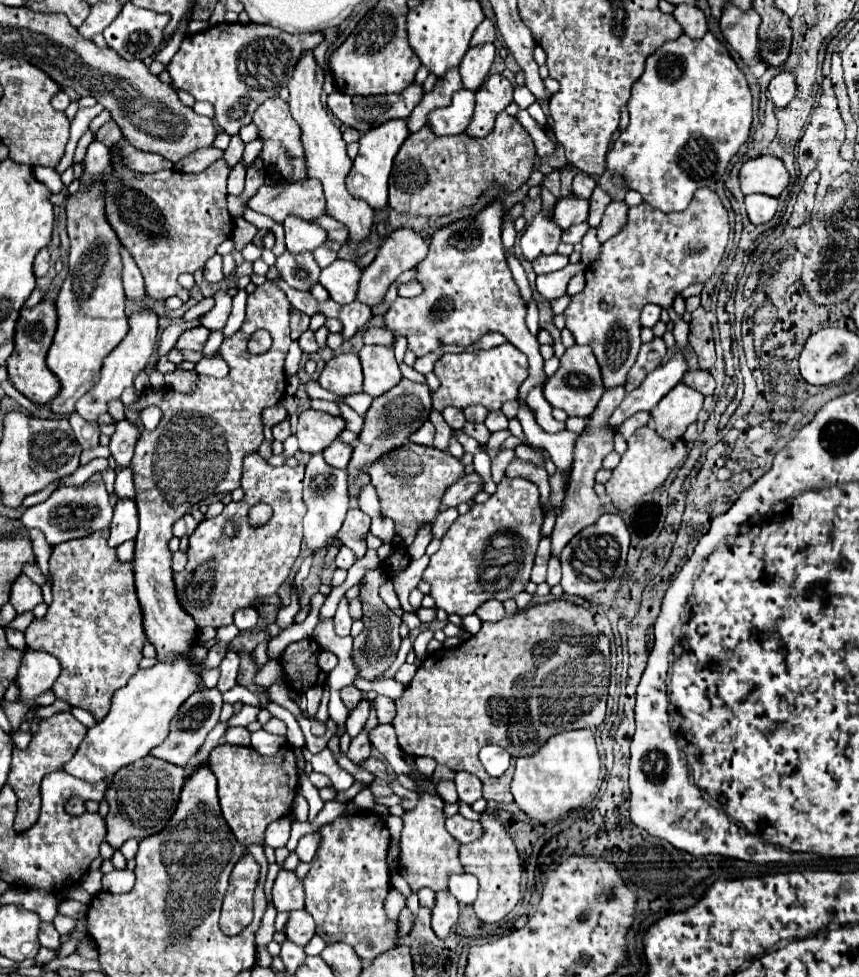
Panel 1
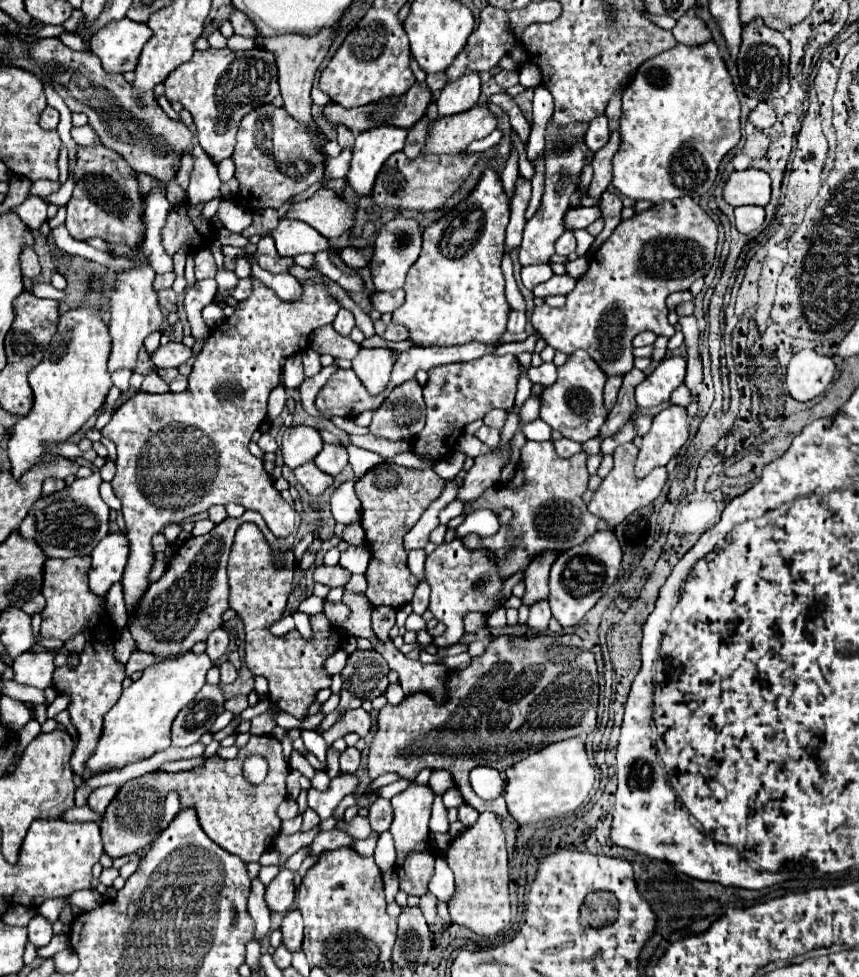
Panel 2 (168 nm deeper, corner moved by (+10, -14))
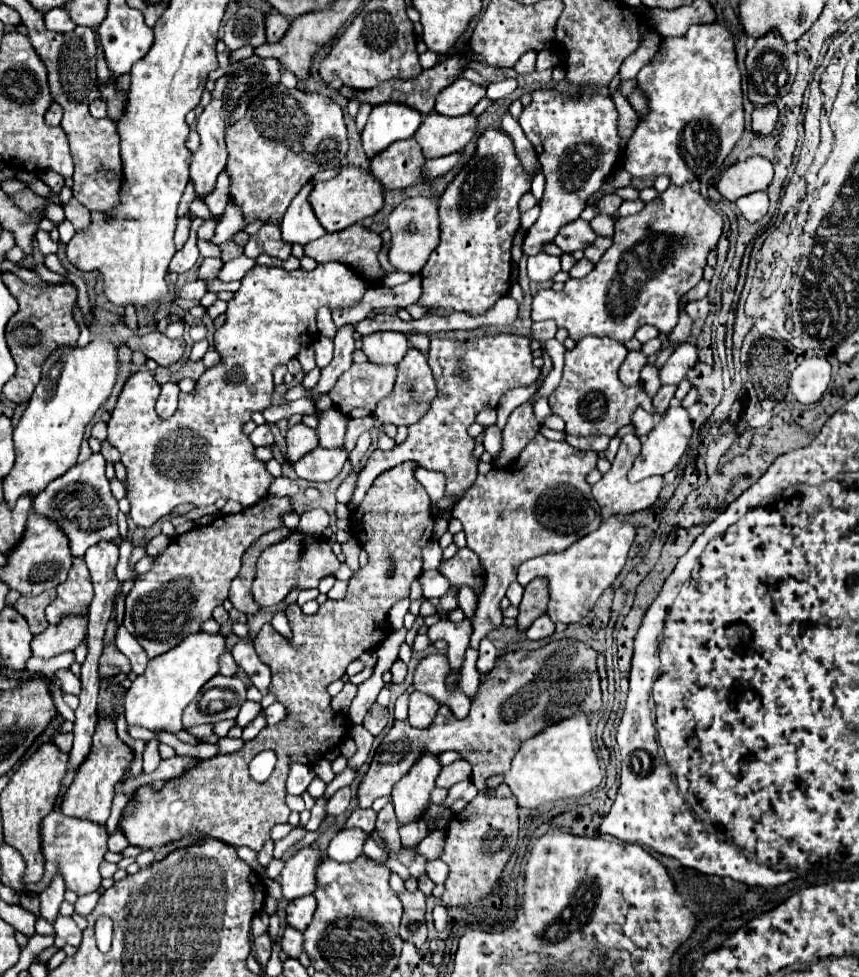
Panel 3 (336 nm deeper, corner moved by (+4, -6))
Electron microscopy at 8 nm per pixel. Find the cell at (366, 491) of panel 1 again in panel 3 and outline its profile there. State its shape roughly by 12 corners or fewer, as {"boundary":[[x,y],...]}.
{"boundary":[[356,472],[340,484],[336,490],[336,500],[348,504],[354,490]]}

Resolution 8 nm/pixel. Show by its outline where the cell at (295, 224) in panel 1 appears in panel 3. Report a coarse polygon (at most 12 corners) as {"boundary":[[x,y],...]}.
{"boundary":[[306,184],[280,222],[282,238],[308,244],[326,234],[308,196]]}

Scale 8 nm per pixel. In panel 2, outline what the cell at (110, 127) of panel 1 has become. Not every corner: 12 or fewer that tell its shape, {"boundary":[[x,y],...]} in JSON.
{"boundary":[[88,124],[72,126],[78,146],[94,146],[98,134]]}

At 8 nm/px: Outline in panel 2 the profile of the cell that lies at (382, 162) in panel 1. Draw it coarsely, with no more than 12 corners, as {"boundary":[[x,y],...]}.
{"boundary":[[380,126],[356,136],[346,176],[370,196],[382,164],[404,148],[406,130]]}

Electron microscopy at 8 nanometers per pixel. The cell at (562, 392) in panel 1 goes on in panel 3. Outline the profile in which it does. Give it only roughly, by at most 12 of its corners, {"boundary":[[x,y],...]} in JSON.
{"boundary":[[584,336],[566,350],[550,408],[576,436],[616,436],[642,384],[624,386],[624,344]]}

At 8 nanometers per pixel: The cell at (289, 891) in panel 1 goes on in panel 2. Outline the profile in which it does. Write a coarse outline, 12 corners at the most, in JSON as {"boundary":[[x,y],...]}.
{"boundary":[[282,868],[266,886],[270,912],[288,912],[294,876]]}

